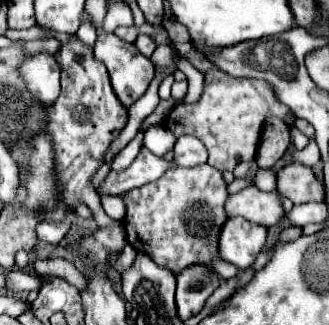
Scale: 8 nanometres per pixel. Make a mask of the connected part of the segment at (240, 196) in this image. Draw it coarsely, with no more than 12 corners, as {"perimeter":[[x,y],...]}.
{"perimeter":[[255,185],[227,199],[229,217],[277,225],[283,217],[279,193]]}

